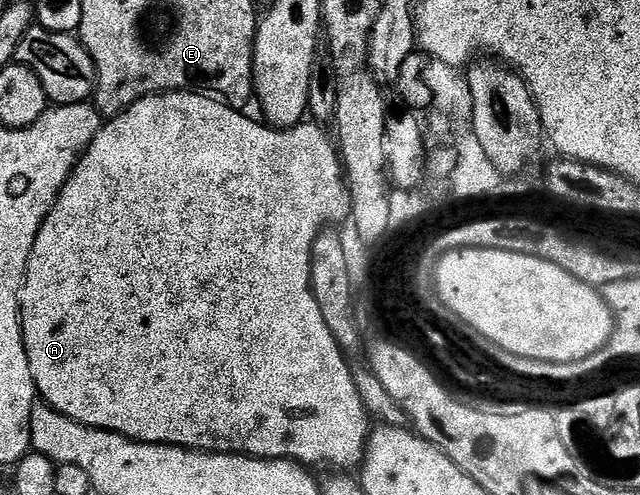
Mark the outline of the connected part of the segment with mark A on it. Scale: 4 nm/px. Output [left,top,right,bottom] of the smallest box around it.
[22,90,372,470]

